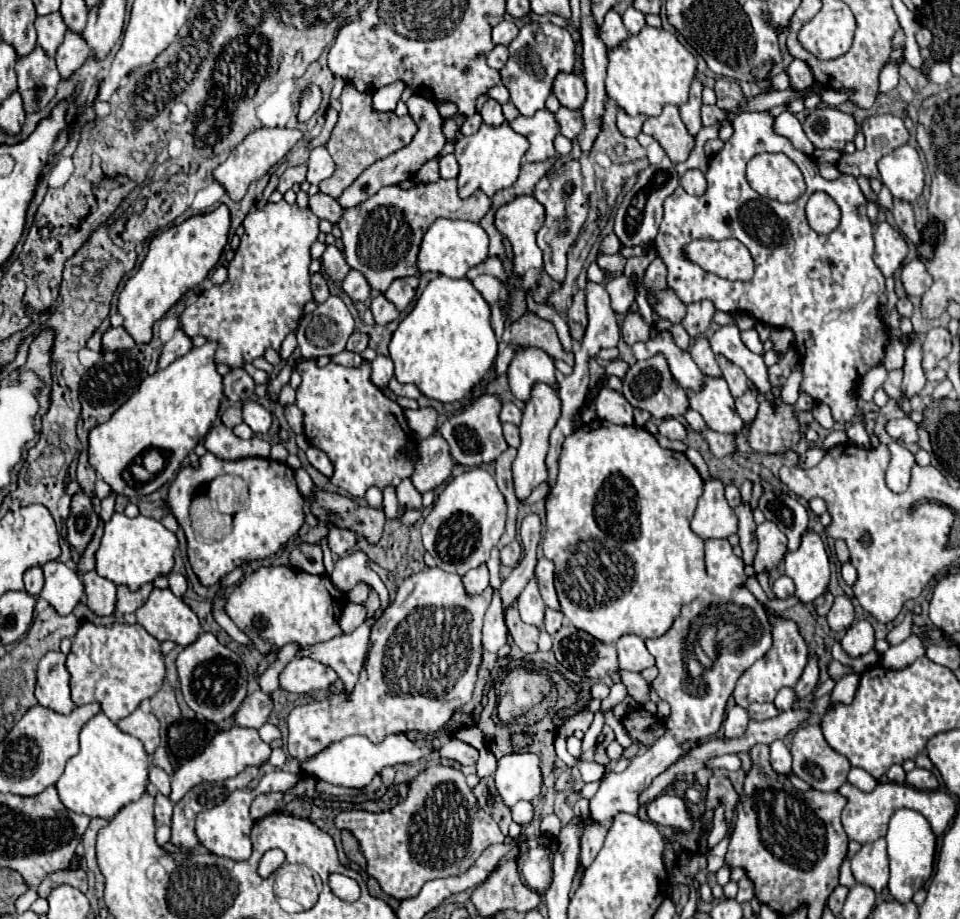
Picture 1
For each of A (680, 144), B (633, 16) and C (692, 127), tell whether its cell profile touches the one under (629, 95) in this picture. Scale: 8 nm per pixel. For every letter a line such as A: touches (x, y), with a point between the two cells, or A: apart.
A: touches (662, 108)
B: touches (638, 32)
C: touches (689, 93)

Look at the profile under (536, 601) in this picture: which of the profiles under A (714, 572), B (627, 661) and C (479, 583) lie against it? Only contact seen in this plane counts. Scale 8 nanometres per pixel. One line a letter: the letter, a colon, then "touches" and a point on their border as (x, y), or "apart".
A: apart
B: apart
C: apart

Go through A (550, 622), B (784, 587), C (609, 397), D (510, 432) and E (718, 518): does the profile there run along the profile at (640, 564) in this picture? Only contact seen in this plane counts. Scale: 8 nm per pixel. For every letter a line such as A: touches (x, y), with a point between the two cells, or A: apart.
A: touches (563, 615)
B: apart
C: touches (614, 423)
D: apart
E: touches (694, 512)

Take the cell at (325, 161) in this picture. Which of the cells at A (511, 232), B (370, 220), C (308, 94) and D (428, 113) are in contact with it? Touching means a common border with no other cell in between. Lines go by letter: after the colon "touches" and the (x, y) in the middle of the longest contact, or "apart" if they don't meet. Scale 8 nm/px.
A: apart
B: apart
C: apart
D: apart

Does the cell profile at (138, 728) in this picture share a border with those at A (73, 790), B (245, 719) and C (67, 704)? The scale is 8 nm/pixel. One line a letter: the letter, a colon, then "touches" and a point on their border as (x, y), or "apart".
A: touches (134, 737)
B: apart
C: apart

